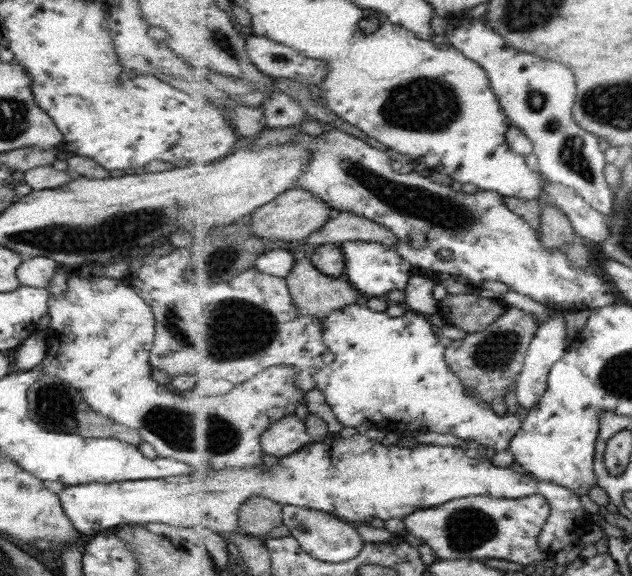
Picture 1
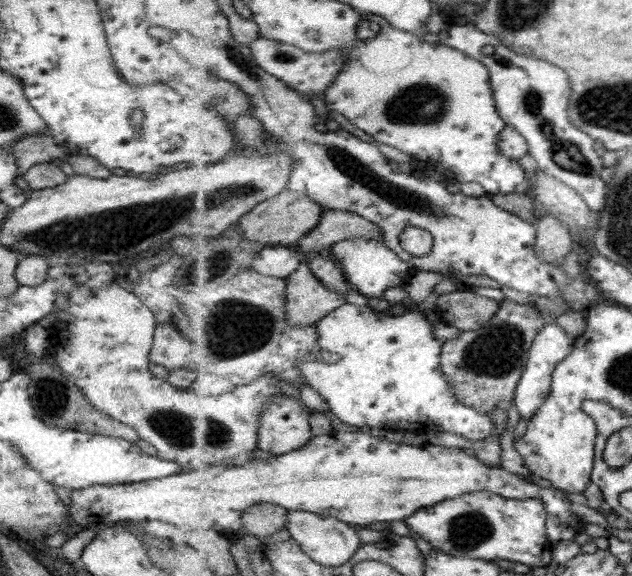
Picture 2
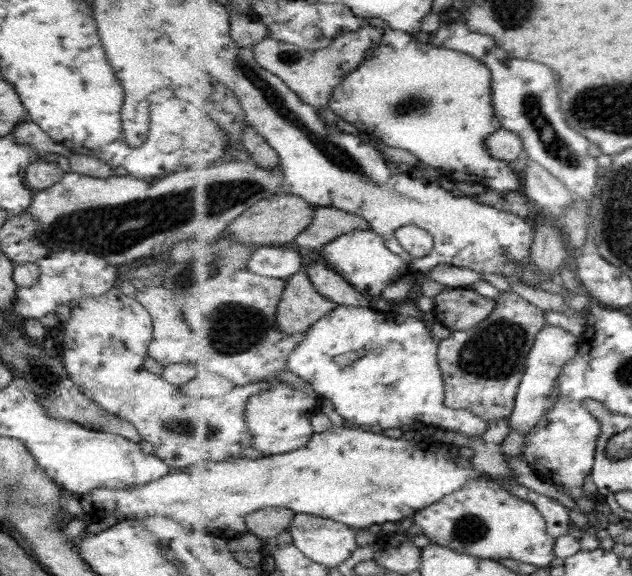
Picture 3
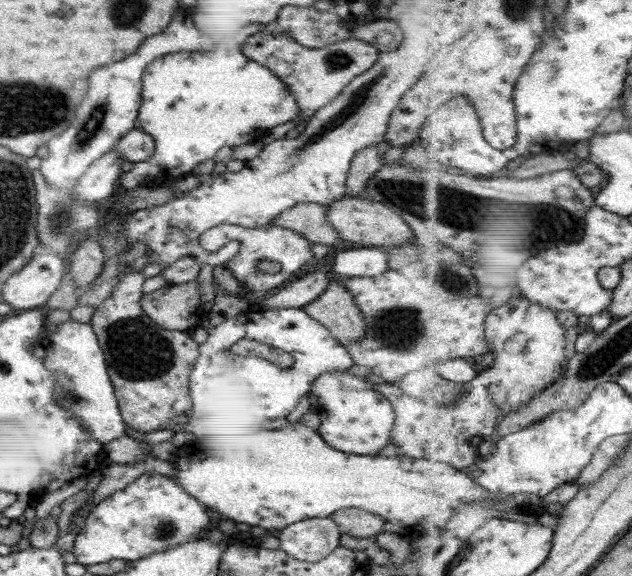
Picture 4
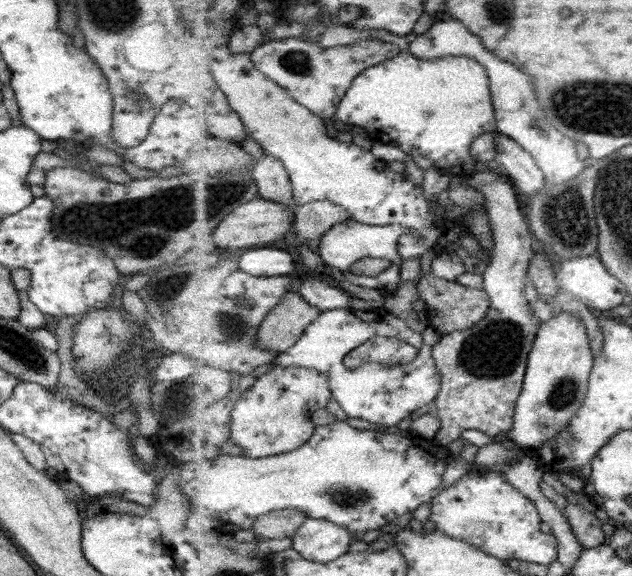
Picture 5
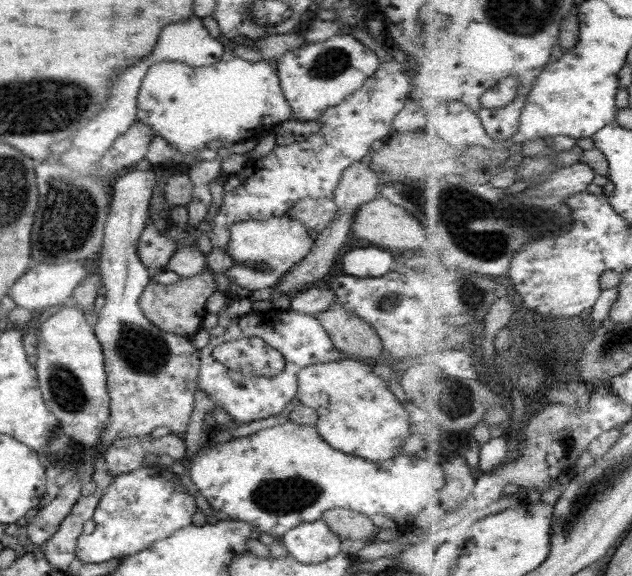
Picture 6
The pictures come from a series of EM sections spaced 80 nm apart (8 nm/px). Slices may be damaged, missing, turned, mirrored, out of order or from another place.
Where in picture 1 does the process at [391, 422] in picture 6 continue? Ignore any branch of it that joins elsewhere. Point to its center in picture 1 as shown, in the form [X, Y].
[287, 436]

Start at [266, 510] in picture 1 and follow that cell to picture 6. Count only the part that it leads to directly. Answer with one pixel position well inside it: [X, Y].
[348, 526]

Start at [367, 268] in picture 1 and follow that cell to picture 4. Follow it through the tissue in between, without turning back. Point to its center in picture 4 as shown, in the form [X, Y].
[269, 243]

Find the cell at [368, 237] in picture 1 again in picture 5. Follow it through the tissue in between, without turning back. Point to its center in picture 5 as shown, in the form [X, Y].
[314, 221]

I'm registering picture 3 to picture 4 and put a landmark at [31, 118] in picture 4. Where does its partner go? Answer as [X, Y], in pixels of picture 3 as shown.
[600, 118]

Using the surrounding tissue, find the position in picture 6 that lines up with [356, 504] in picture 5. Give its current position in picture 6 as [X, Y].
[275, 504]

